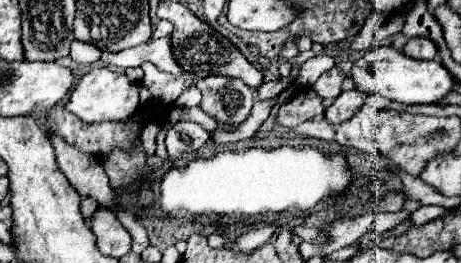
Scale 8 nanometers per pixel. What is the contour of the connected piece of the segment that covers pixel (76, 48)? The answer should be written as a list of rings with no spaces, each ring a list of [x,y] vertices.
[[[73,41],[71,43],[71,59],[81,63],[81,65],[91,65],[91,63],[97,63],[101,59],[101,51],[95,45]]]

